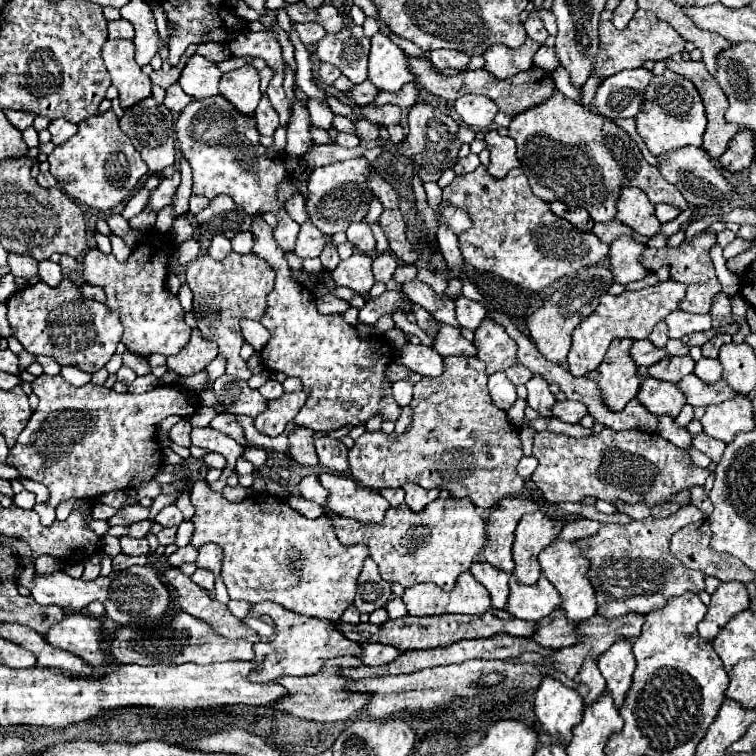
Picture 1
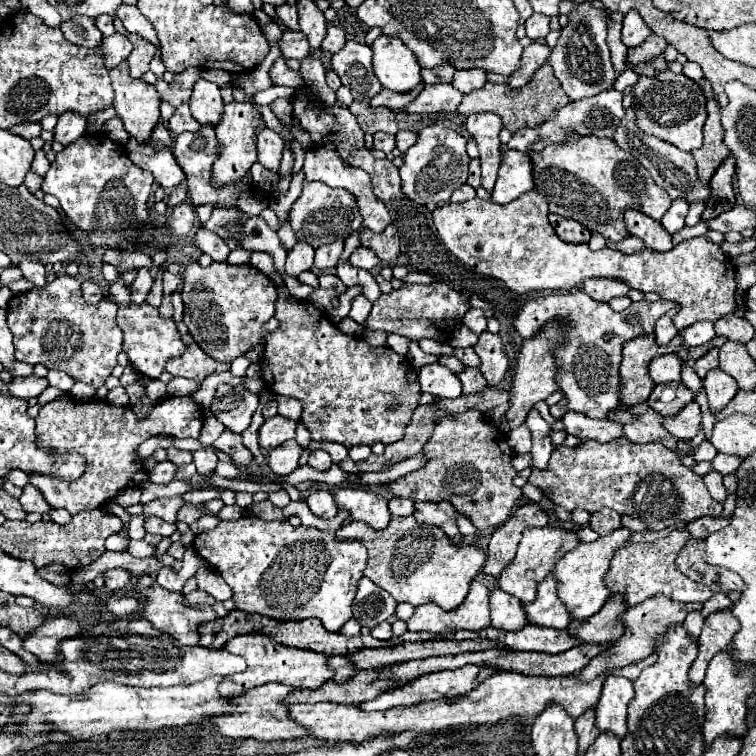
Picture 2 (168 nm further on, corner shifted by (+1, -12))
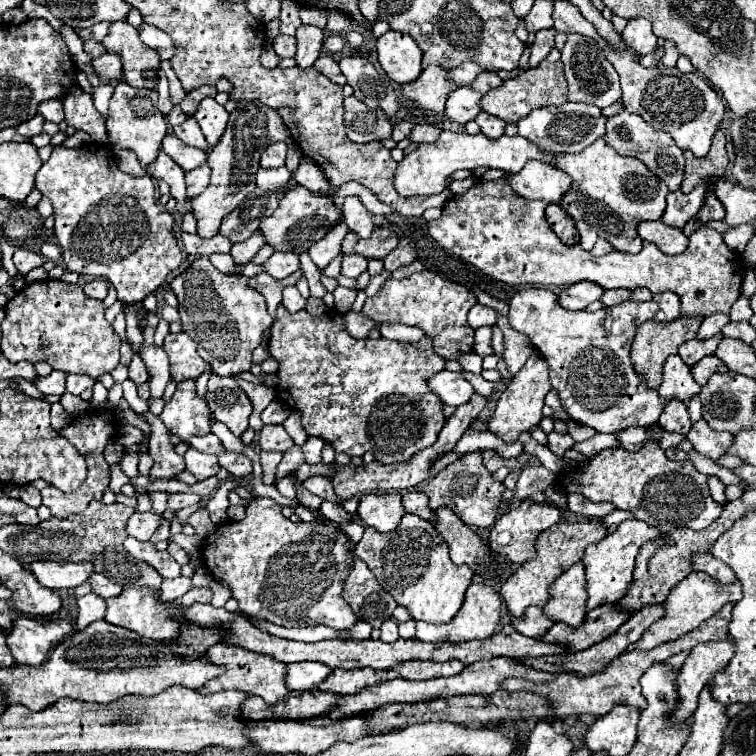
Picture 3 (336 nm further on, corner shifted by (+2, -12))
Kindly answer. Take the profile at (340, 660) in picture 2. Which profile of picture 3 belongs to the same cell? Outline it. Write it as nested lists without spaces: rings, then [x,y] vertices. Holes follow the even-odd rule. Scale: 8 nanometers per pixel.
[[[295,662],[295,664],[287,664],[287,672],[285,672],[285,684],[289,690],[315,690],[317,684],[321,684],[321,680],[325,680],[325,676],[331,672],[329,666],[325,664],[317,664],[317,662]]]

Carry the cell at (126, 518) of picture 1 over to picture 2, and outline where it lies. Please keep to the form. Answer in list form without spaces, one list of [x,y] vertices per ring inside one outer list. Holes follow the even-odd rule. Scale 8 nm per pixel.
[[[180,496],[152,500],[148,506],[144,506],[144,516],[158,516],[166,522],[176,522],[176,514],[182,506],[184,506],[184,500]]]

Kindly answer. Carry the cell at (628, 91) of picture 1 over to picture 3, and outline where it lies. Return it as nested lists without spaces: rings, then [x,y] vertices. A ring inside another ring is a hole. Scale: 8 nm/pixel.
[[[567,102],[561,106],[537,108],[527,118],[519,120],[517,126],[519,126],[519,136],[535,142],[545,152],[575,154],[605,134],[605,122],[607,122],[607,118],[601,114],[599,108],[587,106],[587,104],[577,104],[577,102]]]

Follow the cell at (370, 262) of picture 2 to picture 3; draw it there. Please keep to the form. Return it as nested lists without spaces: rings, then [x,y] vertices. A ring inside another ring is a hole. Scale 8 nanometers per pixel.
[[[349,254],[343,256],[343,268],[341,274],[349,276],[349,278],[357,278],[361,272],[367,270],[367,258],[365,256],[357,256],[357,254]]]

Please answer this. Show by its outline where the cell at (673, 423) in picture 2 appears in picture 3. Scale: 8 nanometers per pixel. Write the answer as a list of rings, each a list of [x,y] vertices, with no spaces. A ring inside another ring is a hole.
[[[699,420],[697,424],[693,424],[687,440],[691,440],[697,452],[709,456],[711,460],[717,460],[729,452],[729,444],[733,444],[733,434],[711,430],[705,420]]]

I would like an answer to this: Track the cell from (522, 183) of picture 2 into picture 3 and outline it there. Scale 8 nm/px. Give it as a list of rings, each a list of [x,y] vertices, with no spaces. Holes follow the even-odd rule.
[[[537,160],[525,164],[525,168],[509,176],[507,182],[525,200],[545,200],[549,204],[559,204],[571,186],[571,180],[565,172]]]

